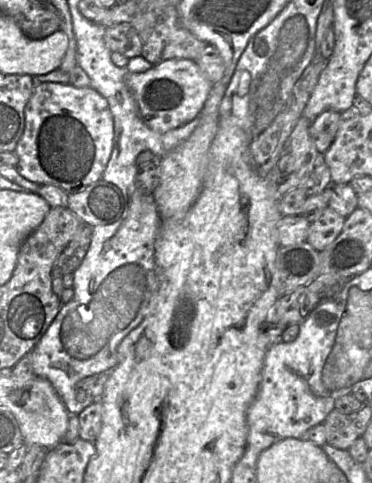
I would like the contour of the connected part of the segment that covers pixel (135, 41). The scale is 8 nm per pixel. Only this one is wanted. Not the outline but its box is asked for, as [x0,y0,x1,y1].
[104,23,142,58]

